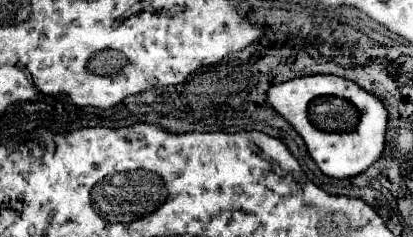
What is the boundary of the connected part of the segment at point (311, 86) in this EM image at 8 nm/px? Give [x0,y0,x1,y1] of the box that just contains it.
[268,75,388,177]

